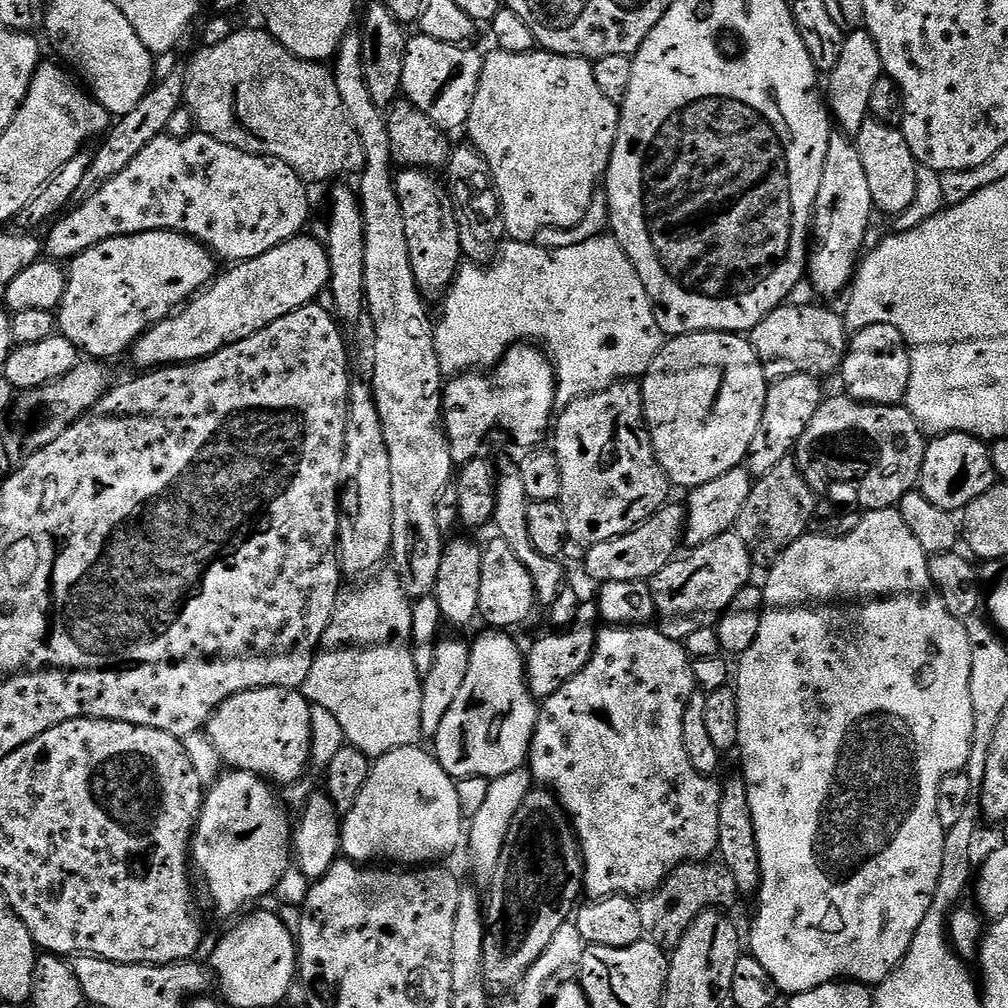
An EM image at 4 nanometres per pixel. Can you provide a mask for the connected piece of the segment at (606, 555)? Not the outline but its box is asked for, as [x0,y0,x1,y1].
[582,502,686,585]

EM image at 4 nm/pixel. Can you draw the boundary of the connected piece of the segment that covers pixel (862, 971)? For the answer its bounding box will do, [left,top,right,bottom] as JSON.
[734,508,974,997]

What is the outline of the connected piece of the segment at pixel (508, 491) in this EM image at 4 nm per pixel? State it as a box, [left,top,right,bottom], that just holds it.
[491,456,566,606]

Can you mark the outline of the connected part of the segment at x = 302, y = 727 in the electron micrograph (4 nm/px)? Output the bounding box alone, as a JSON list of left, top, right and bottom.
[206,688,312,785]

